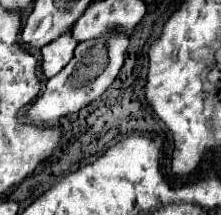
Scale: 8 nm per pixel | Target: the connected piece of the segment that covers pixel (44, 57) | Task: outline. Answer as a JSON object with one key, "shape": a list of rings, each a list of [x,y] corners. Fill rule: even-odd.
{"shape":[[[67,33],[65,37],[59,37],[57,41],[53,41],[53,45],[47,45],[45,49],[41,49],[41,71],[43,71],[43,75],[47,79],[57,75],[71,61],[75,47],[77,47],[77,41],[73,41],[71,33]]]}

